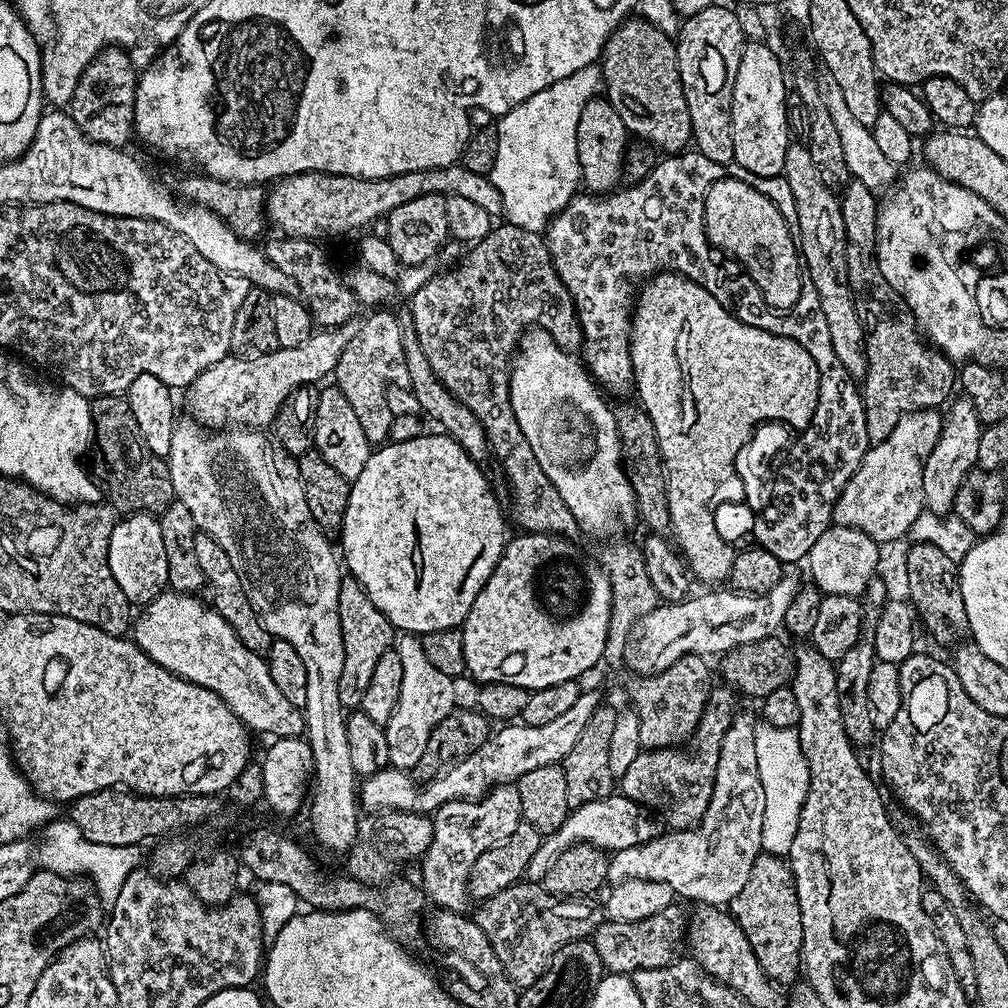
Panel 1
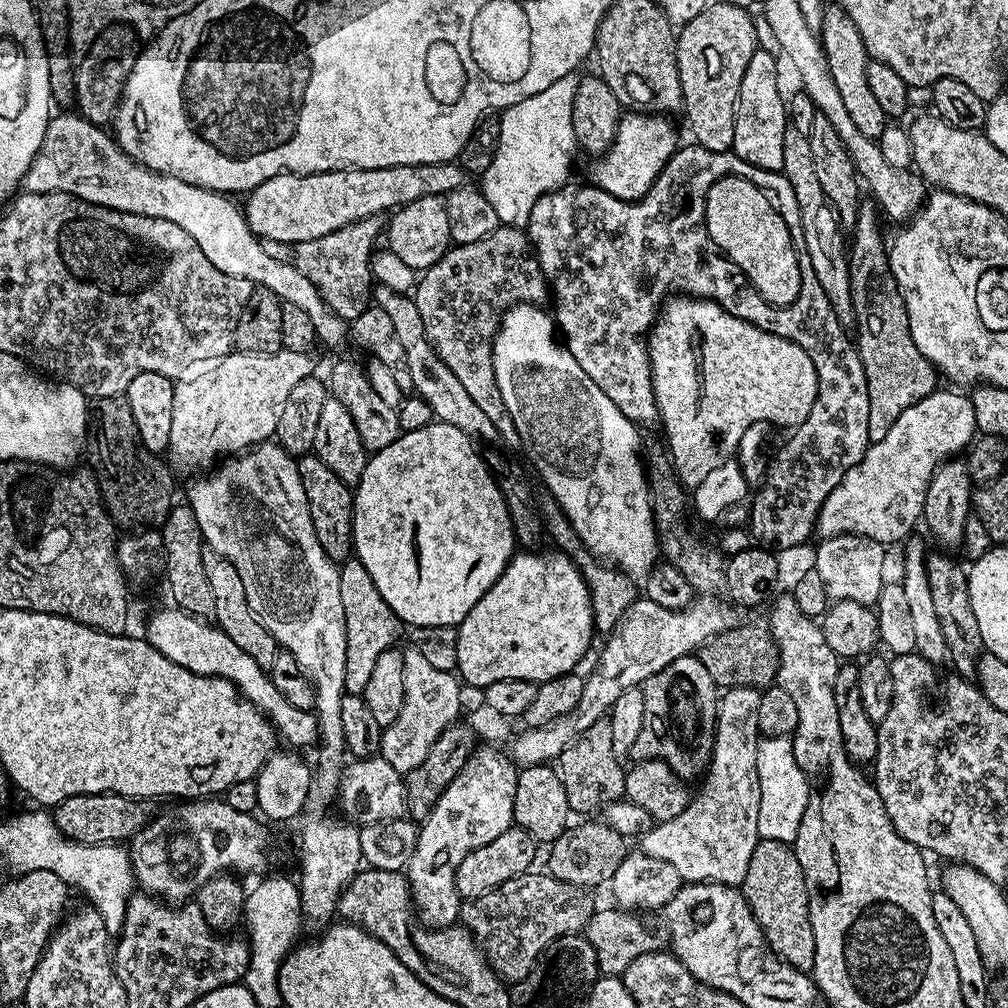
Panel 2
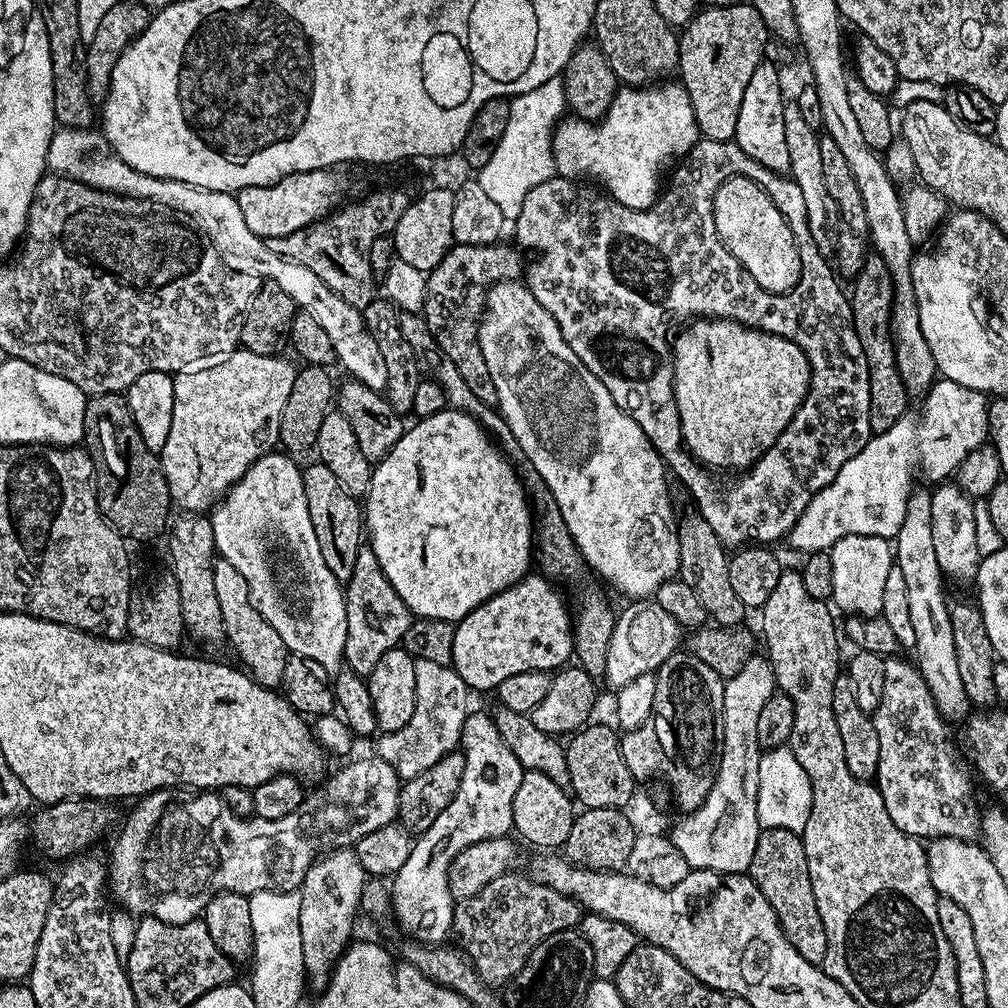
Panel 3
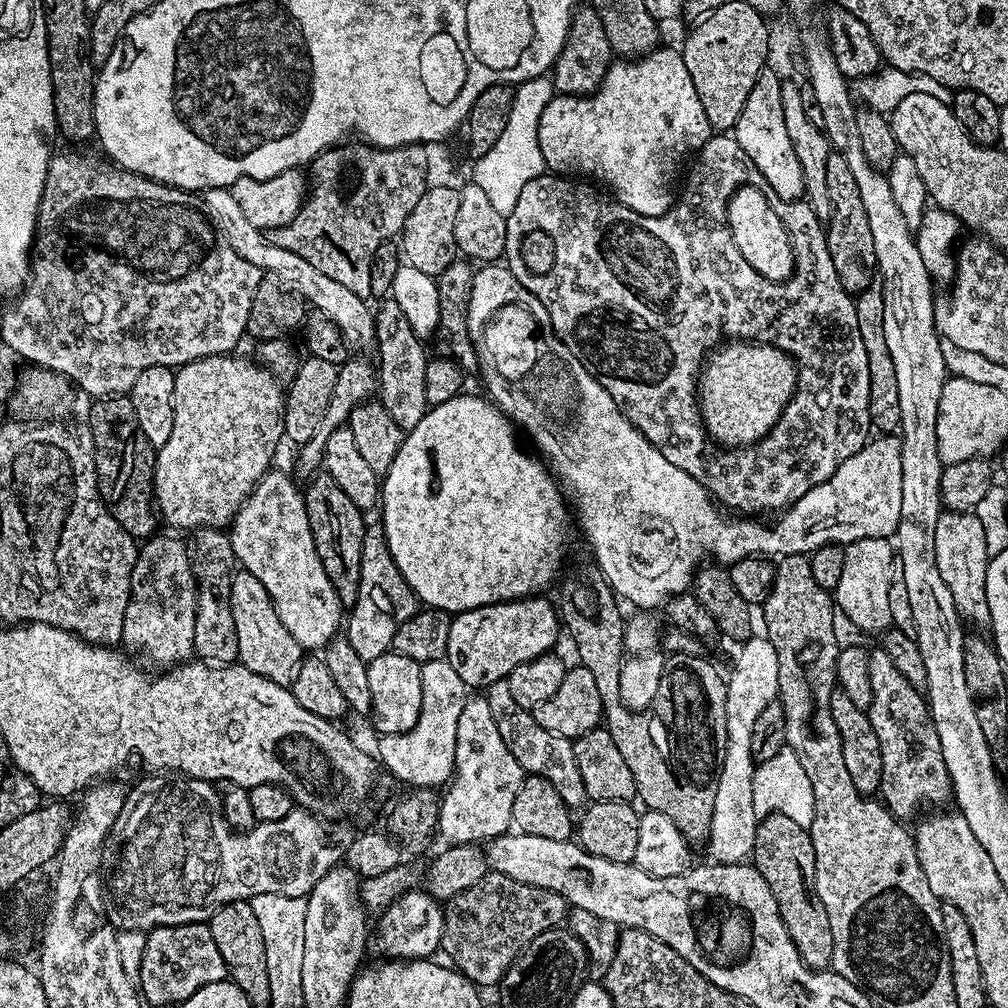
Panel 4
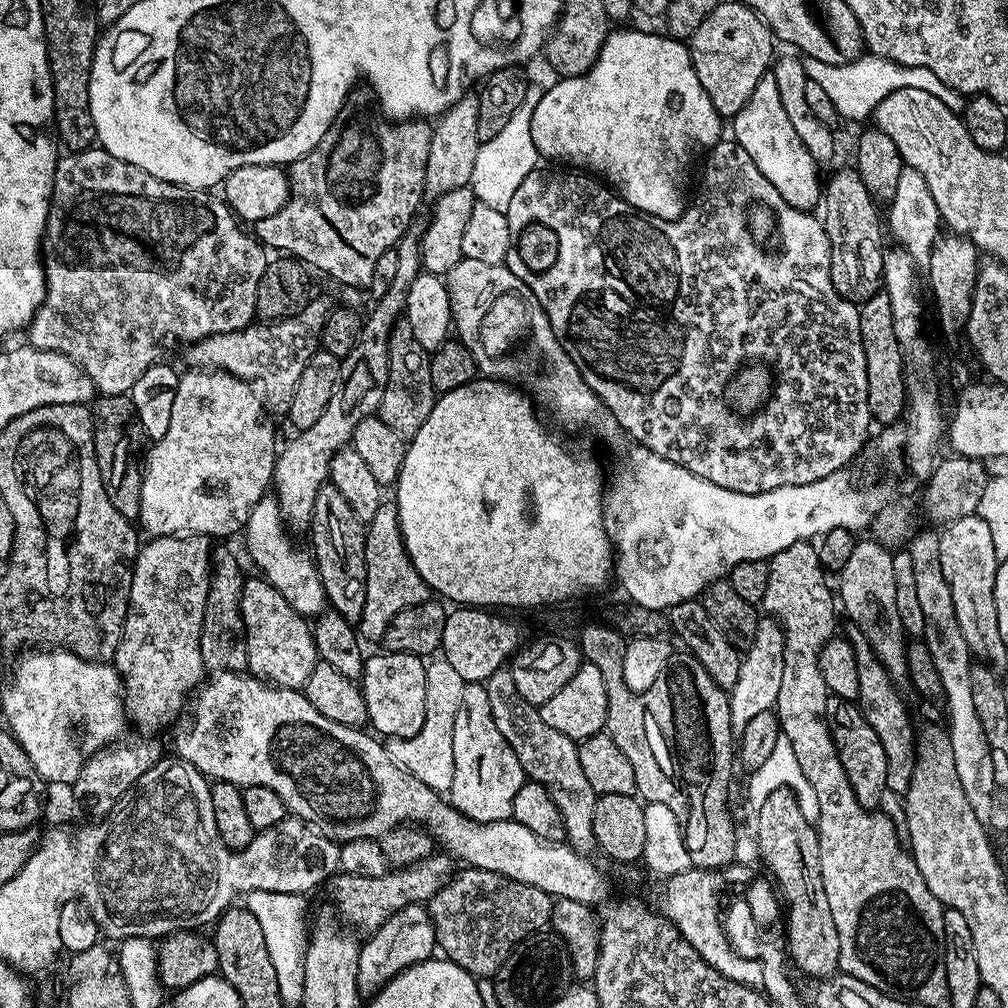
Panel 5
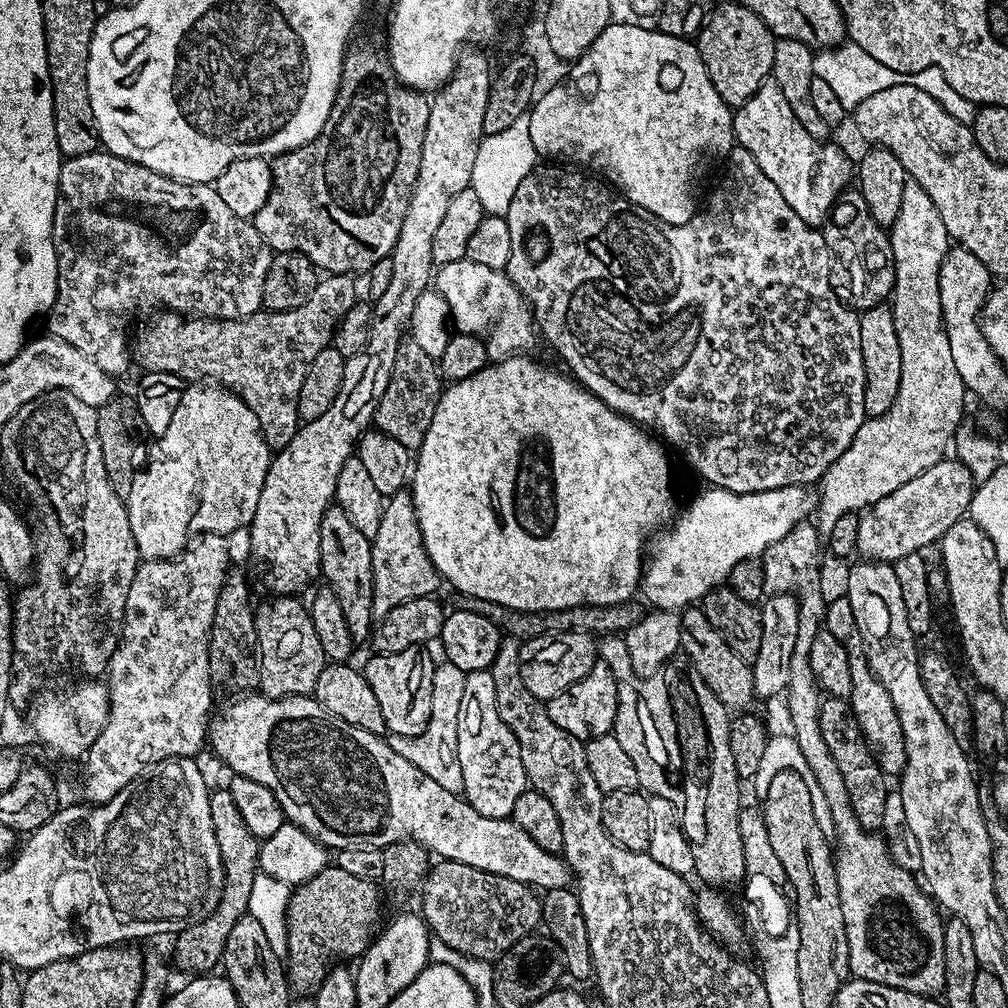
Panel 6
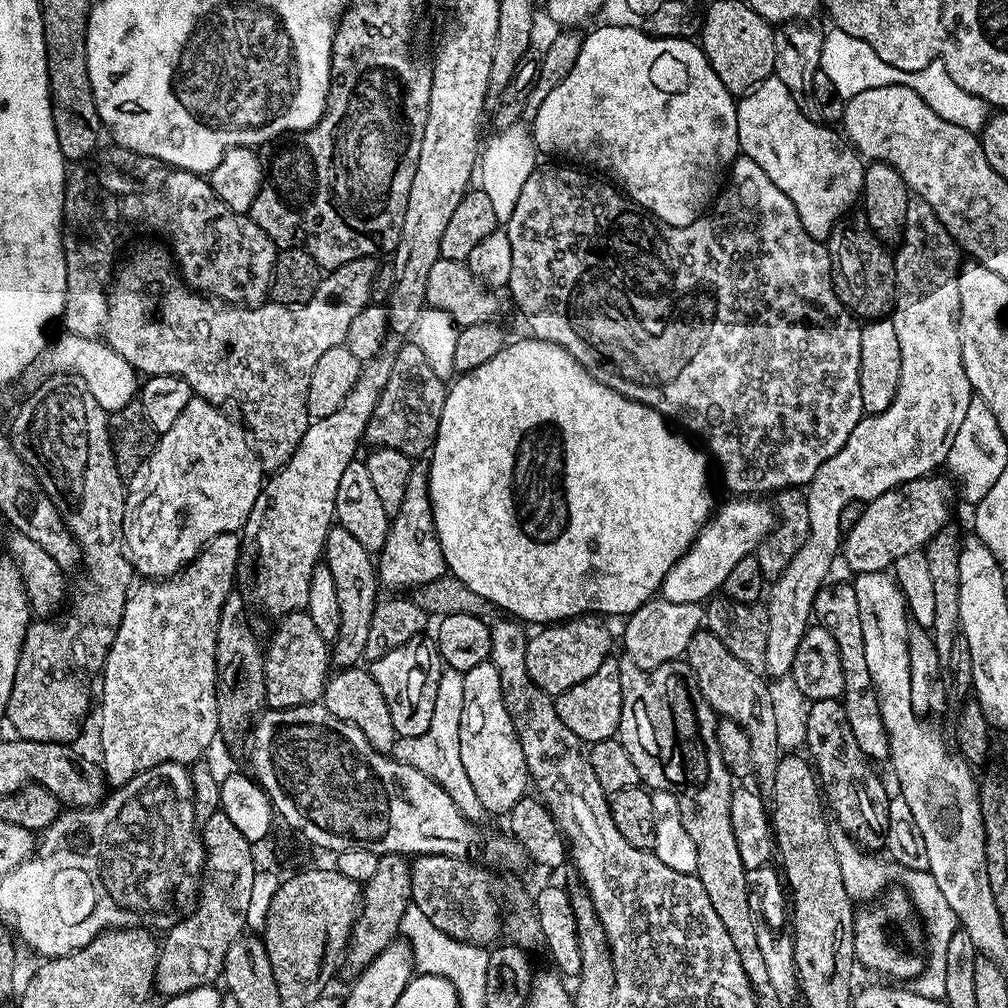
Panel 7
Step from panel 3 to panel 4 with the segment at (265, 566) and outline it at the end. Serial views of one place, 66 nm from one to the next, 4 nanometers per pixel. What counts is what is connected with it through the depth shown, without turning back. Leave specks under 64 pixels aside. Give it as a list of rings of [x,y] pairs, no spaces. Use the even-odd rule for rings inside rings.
[[[269,470],[256,484],[255,490],[246,497],[244,505],[236,511],[236,516],[230,525],[232,549],[239,567],[243,571],[254,574],[254,578],[258,578],[262,586],[266,586],[266,594],[270,594],[278,618],[282,618],[282,624],[286,626],[286,630],[290,630],[290,634],[294,634],[300,647],[305,650],[322,650],[341,631],[342,605],[330,578],[326,578],[326,570],[318,558],[318,550],[314,546],[314,534],[306,518],[301,485],[296,485],[286,473],[276,471]]]

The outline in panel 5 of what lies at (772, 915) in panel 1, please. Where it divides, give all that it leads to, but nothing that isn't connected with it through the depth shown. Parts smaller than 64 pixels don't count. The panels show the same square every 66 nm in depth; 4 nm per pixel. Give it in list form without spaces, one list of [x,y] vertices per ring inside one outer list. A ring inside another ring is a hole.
[[[777,790],[770,793],[758,809],[757,816],[760,816],[756,820],[756,836],[760,839],[760,856],[768,863],[769,870],[776,875],[777,881],[775,880],[775,883],[778,885],[782,896],[782,891],[784,891],[784,896],[788,899],[788,908],[786,904],[786,918],[788,914],[788,946],[786,945],[786,952],[791,963],[796,963],[808,976],[827,978],[837,975],[840,967],[838,930],[834,930],[834,918],[830,918],[830,906],[826,902],[826,894],[822,890],[822,874],[818,862],[818,833],[815,823],[807,821],[802,816],[799,802],[788,790]]]

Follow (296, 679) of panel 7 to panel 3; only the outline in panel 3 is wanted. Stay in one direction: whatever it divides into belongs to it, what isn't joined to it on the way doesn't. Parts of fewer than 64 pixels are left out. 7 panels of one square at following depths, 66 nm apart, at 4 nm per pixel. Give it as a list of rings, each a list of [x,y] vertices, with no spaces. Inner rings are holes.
[[[223,558],[213,563],[212,569],[214,592],[218,598],[218,606],[222,606],[227,643],[232,643],[237,658],[241,660],[239,663],[252,679],[257,680],[264,688],[279,689],[290,655],[288,647],[282,642],[278,630],[274,630],[274,626],[270,626],[270,622],[266,622],[266,618],[262,618],[260,611],[253,606],[246,578],[242,578],[242,574],[238,574],[238,570],[234,570],[234,566],[230,566],[230,562]]]

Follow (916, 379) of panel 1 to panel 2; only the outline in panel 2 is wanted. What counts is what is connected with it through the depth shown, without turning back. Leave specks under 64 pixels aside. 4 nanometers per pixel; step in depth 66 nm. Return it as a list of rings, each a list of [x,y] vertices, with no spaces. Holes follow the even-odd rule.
[[[861,199],[857,205],[856,222],[850,228],[850,243],[847,245],[848,273],[850,274],[850,298],[852,299],[852,319],[854,321],[854,343],[857,352],[860,353],[862,370],[866,374],[866,390],[870,398],[870,422],[868,423],[868,438],[871,443],[877,444],[886,438],[890,426],[898,422],[898,414],[914,402],[926,398],[931,392],[937,391],[938,373],[932,367],[932,363],[925,358],[914,346],[914,338],[910,338],[910,326],[904,299],[900,293],[900,287],[892,276],[888,265],[888,249],[886,236],[880,233],[881,213],[873,199]]]

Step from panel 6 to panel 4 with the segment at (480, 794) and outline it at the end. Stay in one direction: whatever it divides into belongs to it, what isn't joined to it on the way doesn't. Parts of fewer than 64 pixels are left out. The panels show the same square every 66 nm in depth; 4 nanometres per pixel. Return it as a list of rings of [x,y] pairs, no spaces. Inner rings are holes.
[[[480,694],[469,695],[462,706],[462,714],[458,717],[454,775],[447,785],[448,793],[443,793],[440,801],[439,839],[444,839],[443,843],[451,846],[487,842],[496,836],[504,835],[513,827],[514,794],[518,794],[518,786],[523,782],[525,775],[524,769],[520,767],[514,754],[510,754],[506,742],[502,742],[502,734],[498,734],[498,726],[494,722],[494,714],[490,714],[488,699]]]

